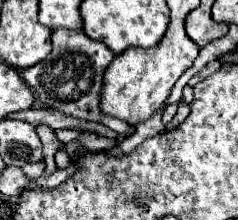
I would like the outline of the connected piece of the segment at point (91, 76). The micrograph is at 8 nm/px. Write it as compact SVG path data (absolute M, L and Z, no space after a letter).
M58 29L58 31L52 31L52 53L42 63L36 63L34 67L24 69L22 79L36 93L42 105L50 109L58 109L70 117L104 123L106 127L114 129L114 125L118 125L118 119L102 115L98 107L102 75L112 59L114 59L114 53L104 43L88 39L84 31Z

